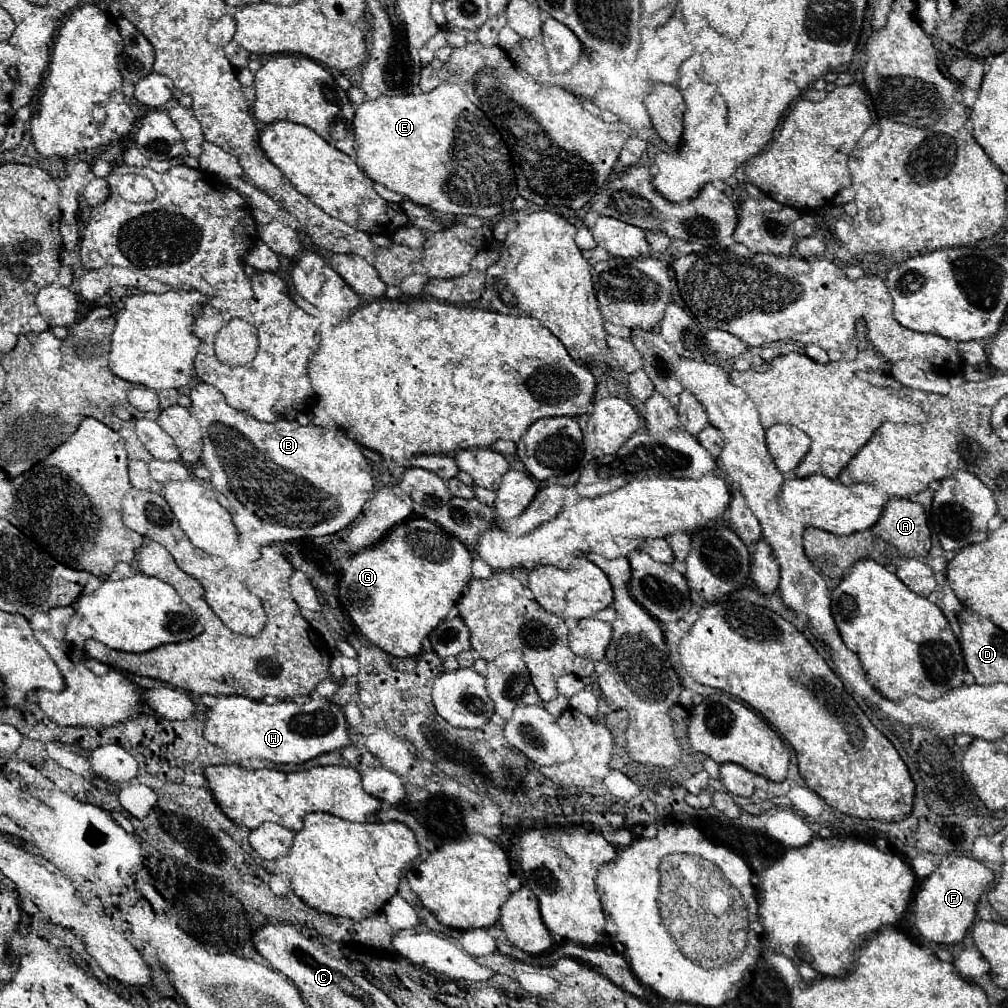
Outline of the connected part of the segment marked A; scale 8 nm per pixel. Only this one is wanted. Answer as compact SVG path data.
M889 499L887 507L879 519L879 523L867 531L859 531L847 537L837 537L823 529L805 527L805 553L817 571L831 579L841 579L849 569L863 559L873 559L885 567L889 567L889 545L895 547L905 559L917 553L917 557L925 557L931 551L931 531L927 524L923 507L911 499Z

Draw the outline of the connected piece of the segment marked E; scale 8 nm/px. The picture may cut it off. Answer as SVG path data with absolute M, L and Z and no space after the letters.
M443 83L429 93L397 93L367 99L355 107L353 133L355 157L367 177L437 213L493 219L503 211L509 211L513 199L517 197L517 187L511 179L507 145L487 115L475 107L467 99L467 93L455 83Z

